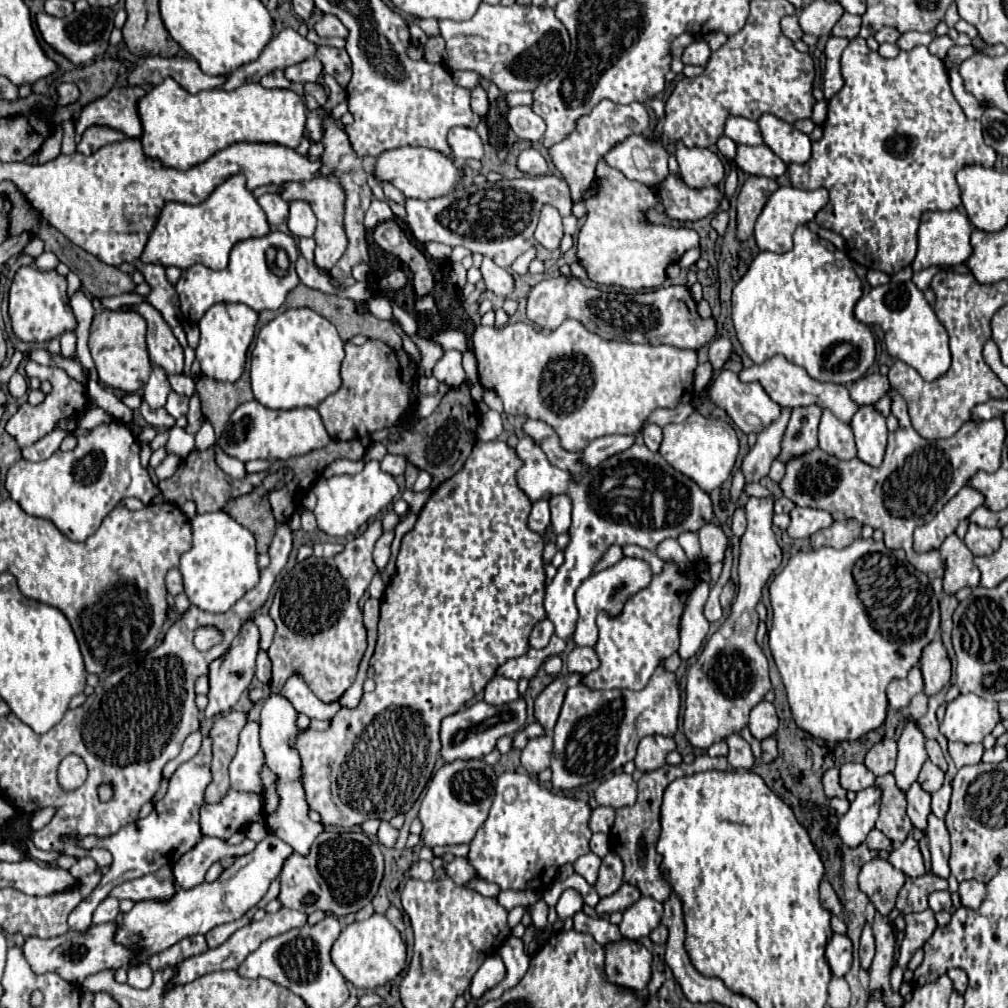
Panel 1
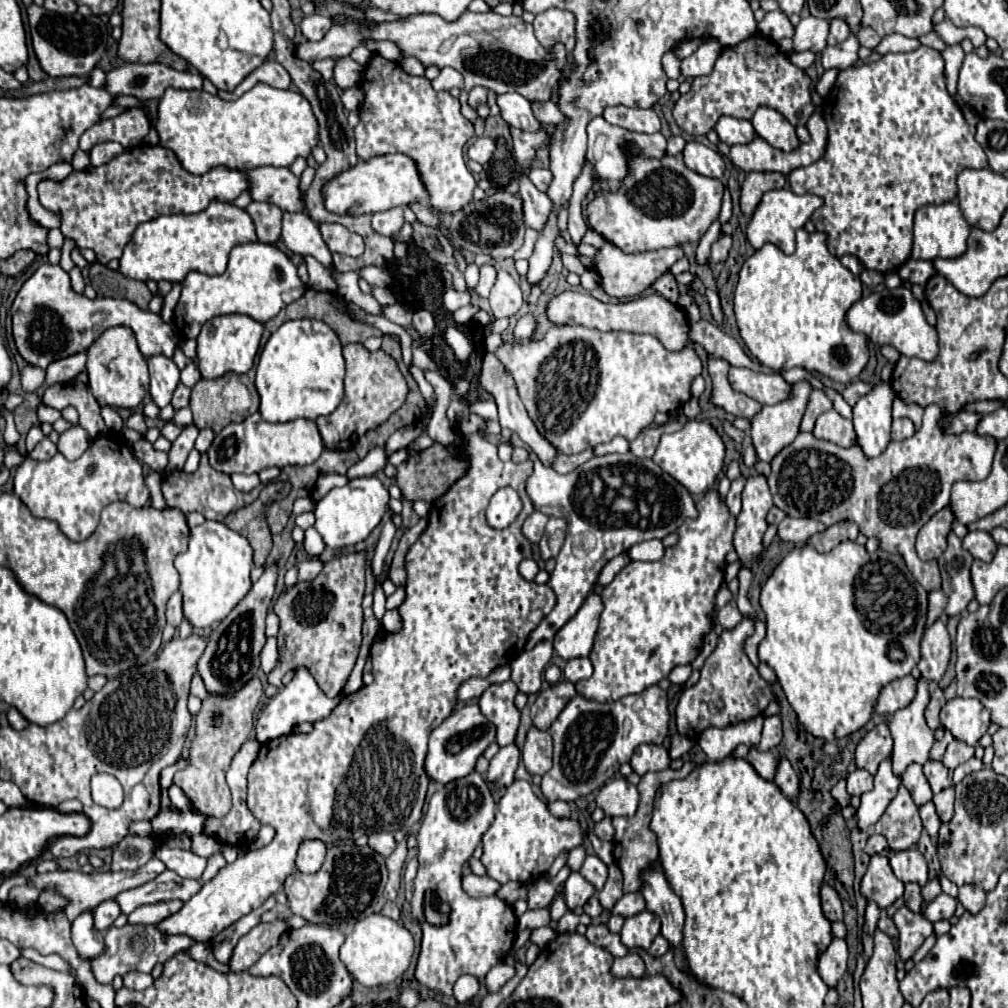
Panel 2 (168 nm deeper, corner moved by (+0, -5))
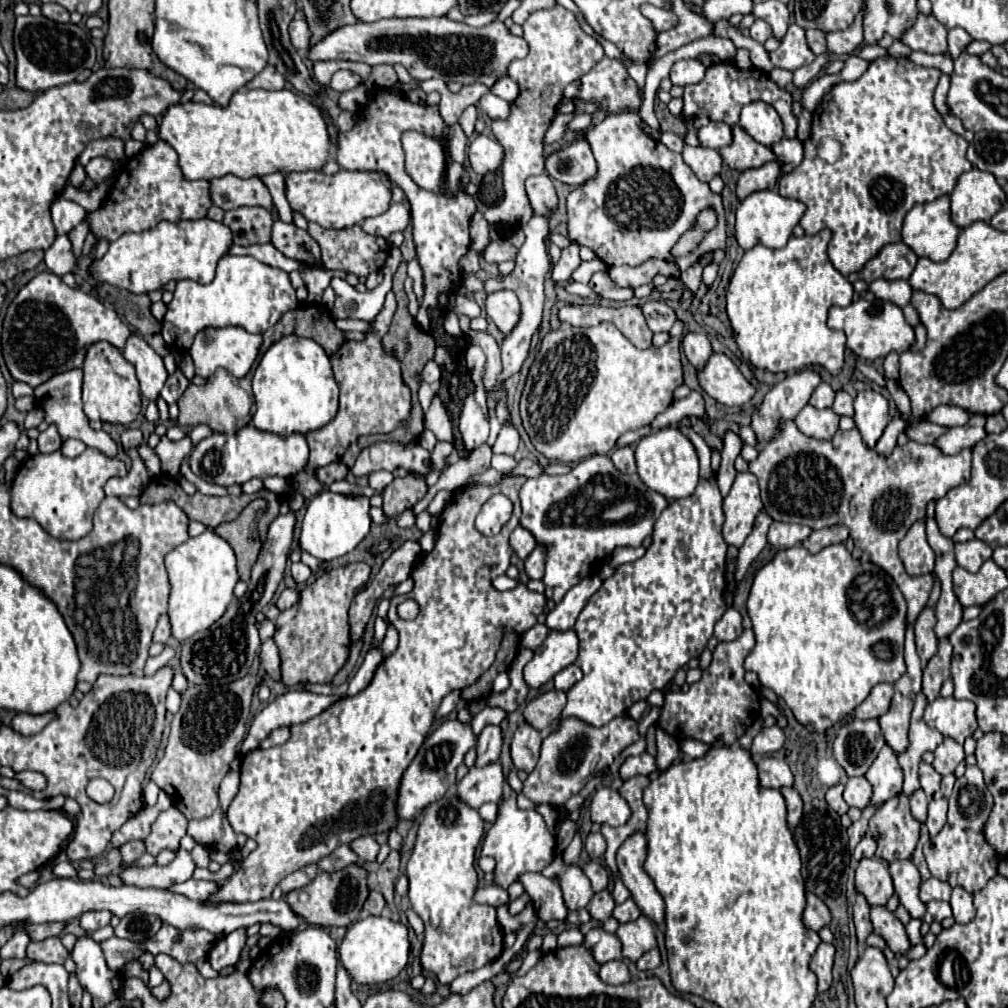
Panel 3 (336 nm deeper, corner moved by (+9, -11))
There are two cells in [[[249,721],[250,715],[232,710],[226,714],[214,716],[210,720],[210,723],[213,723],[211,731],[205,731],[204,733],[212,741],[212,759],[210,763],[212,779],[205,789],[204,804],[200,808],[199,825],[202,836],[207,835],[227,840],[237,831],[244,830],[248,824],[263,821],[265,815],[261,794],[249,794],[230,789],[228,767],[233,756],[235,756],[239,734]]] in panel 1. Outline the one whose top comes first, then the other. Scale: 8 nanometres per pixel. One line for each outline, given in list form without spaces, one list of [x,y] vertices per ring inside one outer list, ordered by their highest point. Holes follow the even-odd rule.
[[[230,711],[226,714],[218,714],[210,720],[213,723],[211,731],[205,731],[212,741],[212,759],[210,771],[211,782],[204,792],[204,802],[210,804],[219,803],[224,794],[230,790],[230,775],[228,767],[235,756],[238,747],[238,737],[244,729],[250,715],[241,711]]]
[[[230,789],[219,803],[204,802],[200,808],[199,825],[202,836],[227,840],[248,824],[263,821],[264,816],[261,794]]]

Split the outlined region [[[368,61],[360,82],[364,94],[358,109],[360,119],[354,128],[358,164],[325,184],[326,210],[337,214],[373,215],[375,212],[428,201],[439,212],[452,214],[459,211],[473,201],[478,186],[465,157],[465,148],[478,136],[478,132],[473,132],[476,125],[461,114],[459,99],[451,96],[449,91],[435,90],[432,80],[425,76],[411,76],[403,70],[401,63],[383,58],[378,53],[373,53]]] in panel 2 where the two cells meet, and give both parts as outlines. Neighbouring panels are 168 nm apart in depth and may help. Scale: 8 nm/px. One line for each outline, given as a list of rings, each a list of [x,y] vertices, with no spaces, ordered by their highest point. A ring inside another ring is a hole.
[[[373,53],[368,61],[360,82],[364,94],[358,109],[360,119],[354,128],[358,159],[367,161],[391,153],[411,156],[418,163],[419,174],[430,190],[430,206],[443,213],[459,211],[473,201],[478,186],[465,157],[465,148],[478,136],[478,132],[473,132],[476,125],[461,114],[459,99],[449,91],[435,90],[432,80],[411,76],[403,70],[401,63],[378,53]]]
[[[403,153],[384,154],[364,161],[358,159],[357,166],[341,172],[323,188],[326,210],[337,214],[371,214],[387,211],[395,207],[410,206],[416,202],[429,200],[430,190],[427,190],[418,163],[415,159]]]

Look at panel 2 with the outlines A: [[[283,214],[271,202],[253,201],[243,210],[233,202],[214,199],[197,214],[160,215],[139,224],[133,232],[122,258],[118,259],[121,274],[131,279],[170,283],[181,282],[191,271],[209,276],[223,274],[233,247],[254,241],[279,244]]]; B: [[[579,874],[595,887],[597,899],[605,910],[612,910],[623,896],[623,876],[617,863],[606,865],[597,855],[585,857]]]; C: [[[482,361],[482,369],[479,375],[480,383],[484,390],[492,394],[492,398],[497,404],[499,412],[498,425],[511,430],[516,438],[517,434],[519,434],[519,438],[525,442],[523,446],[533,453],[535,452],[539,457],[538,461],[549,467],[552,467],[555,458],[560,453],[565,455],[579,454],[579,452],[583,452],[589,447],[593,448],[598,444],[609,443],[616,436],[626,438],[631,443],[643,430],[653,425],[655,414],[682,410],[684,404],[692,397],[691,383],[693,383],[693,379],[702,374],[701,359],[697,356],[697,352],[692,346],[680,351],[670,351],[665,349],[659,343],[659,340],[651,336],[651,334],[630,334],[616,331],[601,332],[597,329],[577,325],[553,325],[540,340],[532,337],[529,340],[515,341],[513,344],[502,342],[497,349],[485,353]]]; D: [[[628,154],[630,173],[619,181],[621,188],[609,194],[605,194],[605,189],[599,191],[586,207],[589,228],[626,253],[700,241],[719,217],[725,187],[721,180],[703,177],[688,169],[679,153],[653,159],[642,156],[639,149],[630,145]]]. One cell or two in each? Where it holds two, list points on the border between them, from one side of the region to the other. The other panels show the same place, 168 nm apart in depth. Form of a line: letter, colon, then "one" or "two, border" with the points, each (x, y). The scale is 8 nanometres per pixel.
A: two, border (244, 210), (254, 224), (258, 240)
B: two, border (608, 865), (606, 880), (602, 887), (596, 891)
C: two, border (491, 351), (491, 354), (513, 382), (515, 392), (522, 401), (534, 426), (559, 453)
D: one

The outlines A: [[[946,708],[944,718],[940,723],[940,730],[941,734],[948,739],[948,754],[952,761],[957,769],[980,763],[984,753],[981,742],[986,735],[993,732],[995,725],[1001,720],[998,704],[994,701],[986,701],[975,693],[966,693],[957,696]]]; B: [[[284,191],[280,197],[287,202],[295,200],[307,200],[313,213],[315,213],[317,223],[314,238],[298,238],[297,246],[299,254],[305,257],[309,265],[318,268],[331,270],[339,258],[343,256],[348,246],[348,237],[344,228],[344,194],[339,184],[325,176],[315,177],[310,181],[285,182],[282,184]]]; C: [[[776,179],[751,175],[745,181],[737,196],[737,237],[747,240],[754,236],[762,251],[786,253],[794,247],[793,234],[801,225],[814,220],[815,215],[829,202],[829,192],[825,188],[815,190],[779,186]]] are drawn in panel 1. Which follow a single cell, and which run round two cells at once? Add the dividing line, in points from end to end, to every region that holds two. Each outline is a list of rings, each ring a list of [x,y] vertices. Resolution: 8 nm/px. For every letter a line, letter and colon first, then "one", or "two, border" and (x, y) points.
A: two, border (948, 742), (959, 741), (980, 744)
B: two, border (314, 238), (313, 257), (316, 265)
C: two, border (779, 187), (768, 197), (756, 217), (753, 235)

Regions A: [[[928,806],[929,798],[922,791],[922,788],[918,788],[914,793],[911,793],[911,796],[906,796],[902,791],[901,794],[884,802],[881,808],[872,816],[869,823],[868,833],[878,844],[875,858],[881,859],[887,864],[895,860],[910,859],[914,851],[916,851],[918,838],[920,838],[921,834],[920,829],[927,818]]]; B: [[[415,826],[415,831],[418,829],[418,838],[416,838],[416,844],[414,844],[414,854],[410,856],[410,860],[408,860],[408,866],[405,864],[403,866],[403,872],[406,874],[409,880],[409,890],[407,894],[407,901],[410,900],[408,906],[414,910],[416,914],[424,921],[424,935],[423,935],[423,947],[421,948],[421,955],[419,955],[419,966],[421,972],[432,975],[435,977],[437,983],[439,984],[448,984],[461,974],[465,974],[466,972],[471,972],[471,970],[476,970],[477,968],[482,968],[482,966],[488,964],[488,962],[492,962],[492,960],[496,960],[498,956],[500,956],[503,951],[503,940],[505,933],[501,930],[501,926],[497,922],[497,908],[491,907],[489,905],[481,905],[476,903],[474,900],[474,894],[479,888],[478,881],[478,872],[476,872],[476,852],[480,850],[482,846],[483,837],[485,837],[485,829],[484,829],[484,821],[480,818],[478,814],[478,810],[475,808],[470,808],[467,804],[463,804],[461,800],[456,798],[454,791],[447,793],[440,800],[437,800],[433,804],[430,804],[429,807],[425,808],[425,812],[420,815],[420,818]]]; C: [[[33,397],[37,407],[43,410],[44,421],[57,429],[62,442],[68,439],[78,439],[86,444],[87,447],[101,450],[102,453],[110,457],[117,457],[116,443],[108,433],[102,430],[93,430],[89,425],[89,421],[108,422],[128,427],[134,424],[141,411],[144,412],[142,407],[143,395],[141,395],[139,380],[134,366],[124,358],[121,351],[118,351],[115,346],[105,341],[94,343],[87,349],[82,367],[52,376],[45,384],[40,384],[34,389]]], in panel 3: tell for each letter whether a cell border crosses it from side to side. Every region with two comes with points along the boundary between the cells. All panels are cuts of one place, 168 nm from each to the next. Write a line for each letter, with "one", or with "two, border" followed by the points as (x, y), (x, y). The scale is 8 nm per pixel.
A: two, border (909, 796), (910, 812), (922, 823)
B: one
C: two, border (82, 367), (83, 378), (80, 397), (82, 399), (83, 412), (89, 420)

